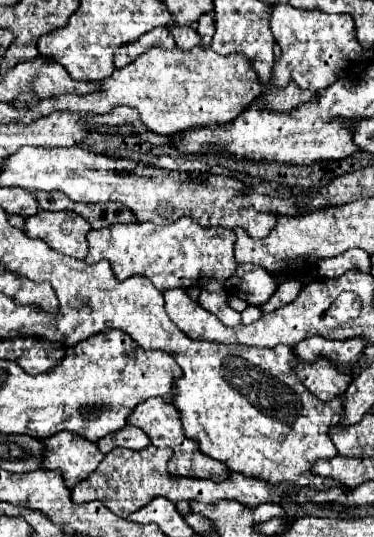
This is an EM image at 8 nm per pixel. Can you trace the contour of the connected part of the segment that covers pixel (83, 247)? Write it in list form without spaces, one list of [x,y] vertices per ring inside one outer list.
[[[38,211],[38,215],[30,217],[24,227],[26,235],[38,237],[54,251],[74,259],[86,259],[88,231],[90,223],[72,211]]]

